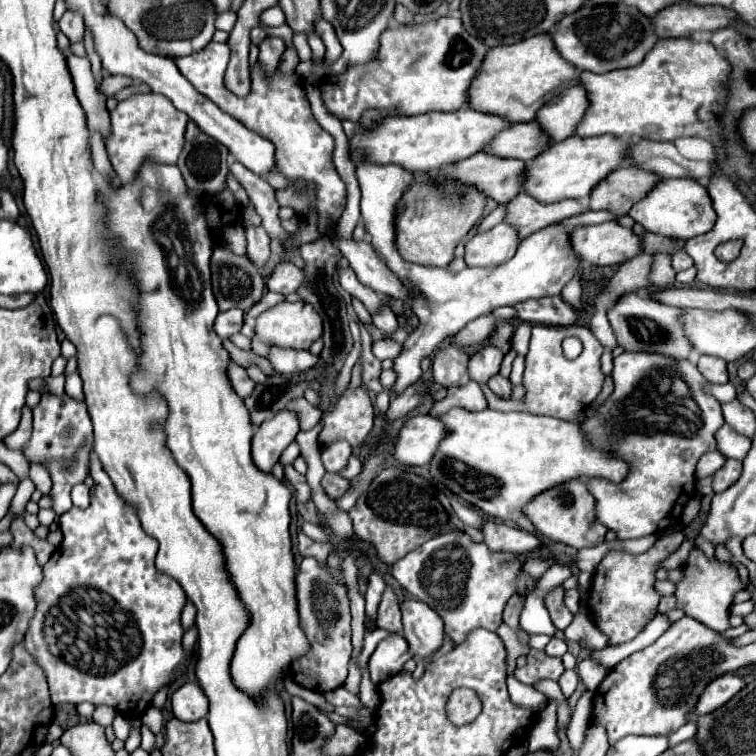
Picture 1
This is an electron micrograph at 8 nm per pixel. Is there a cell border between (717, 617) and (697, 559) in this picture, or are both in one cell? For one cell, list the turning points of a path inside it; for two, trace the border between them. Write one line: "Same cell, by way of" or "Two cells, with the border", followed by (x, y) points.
Same cell, by way of (707, 588)

